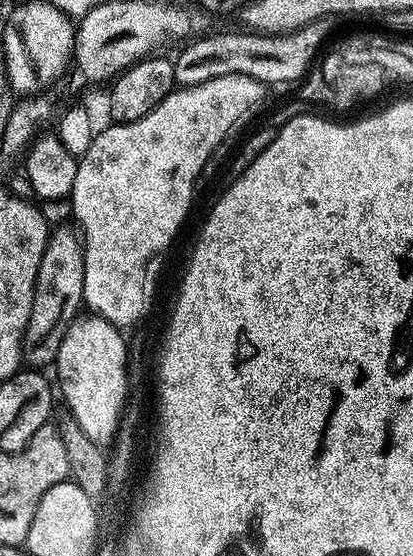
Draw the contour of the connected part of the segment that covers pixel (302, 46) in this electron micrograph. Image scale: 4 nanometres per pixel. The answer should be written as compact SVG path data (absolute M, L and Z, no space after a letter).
M321 17L320 20L307 24L305 28L284 35L263 35L254 32L225 32L213 34L199 40L190 41L189 45L174 59L176 85L196 86L205 80L217 76L243 75L257 79L264 86L297 81L309 68L319 46L330 34L334 18Z

